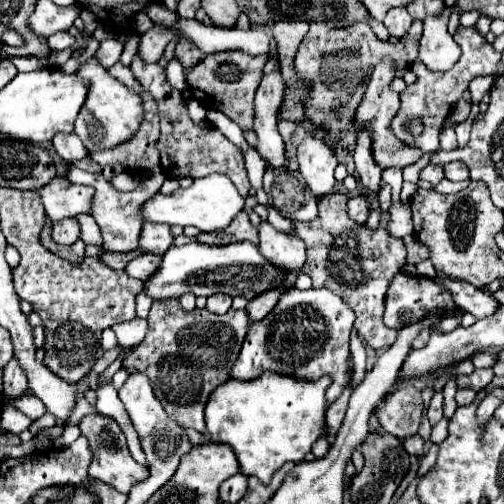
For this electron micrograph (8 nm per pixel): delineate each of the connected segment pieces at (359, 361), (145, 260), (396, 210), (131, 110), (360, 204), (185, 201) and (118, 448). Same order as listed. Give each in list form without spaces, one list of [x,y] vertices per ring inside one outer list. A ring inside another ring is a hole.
[[[355,328],[352,329],[352,333],[350,335],[350,352],[354,363],[354,372],[352,378],[352,387],[354,388],[363,381],[367,371],[367,356],[365,346],[363,345],[360,338],[358,338],[358,334]]]
[[[144,253],[144,255],[140,255],[140,257],[136,257],[136,259],[132,259],[132,261],[128,263],[126,273],[128,273],[130,277],[134,277],[134,279],[144,281],[144,279],[150,277],[150,273],[154,275],[154,271],[158,269],[158,263],[160,263],[160,261],[162,261],[160,255]]]
[[[398,203],[390,205],[390,225],[388,225],[388,229],[390,229],[390,235],[394,235],[396,239],[402,239],[402,237],[414,233],[410,205],[398,205]]]
[[[96,57],[84,63],[78,69],[78,75],[90,81],[86,103],[82,105],[78,119],[76,119],[76,127],[74,127],[74,133],[82,139],[84,147],[90,153],[94,153],[94,151],[106,151],[108,147],[114,147],[114,145],[128,143],[128,139],[132,139],[138,133],[138,127],[142,123],[142,115],[144,115],[142,97],[126,89],[126,85],[116,81],[112,75],[108,75],[108,71],[98,63]]]
[[[358,195],[358,197],[352,197],[348,201],[348,215],[356,221],[356,223],[364,223],[368,219],[368,201]]]
[[[210,173],[202,179],[196,179],[188,189],[178,189],[172,195],[154,195],[142,207],[144,221],[168,223],[168,225],[194,225],[200,231],[222,231],[228,223],[244,209],[246,199],[236,191],[234,183],[222,173]]]
[[[88,415],[80,421],[80,431],[84,437],[88,437],[90,447],[94,451],[94,459],[90,465],[90,477],[98,479],[102,483],[108,483],[112,487],[116,487],[122,493],[130,493],[130,487],[134,483],[140,483],[142,479],[148,477],[148,467],[136,463],[128,451],[126,445],[126,437],[122,433],[122,429],[118,427],[118,423],[112,417],[106,415]]]

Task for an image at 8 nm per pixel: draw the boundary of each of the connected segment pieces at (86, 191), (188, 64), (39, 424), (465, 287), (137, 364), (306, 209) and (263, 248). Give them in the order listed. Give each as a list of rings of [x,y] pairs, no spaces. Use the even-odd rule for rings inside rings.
[[[54,177],[46,187],[40,189],[40,197],[46,215],[56,223],[66,217],[90,213],[94,189],[86,185],[74,185],[64,177]]]
[[[180,39],[176,43],[174,59],[180,61],[180,65],[184,67],[184,71],[190,71],[192,67],[196,67],[196,63],[202,61],[202,53],[198,51],[198,47],[194,47],[194,43],[190,43],[186,39]]]
[[[46,412],[41,418],[33,422],[29,431],[35,436],[45,428],[53,427],[57,424],[57,419],[50,413]]]
[[[444,281],[444,285],[450,289],[456,305],[476,315],[476,319],[484,319],[498,311],[500,303],[494,299],[494,295],[486,295],[482,289],[476,289],[466,281]]]
[[[170,299],[170,303],[152,303],[146,339],[126,355],[124,369],[146,373],[170,419],[184,429],[192,427],[206,435],[206,401],[220,383],[232,377],[230,371],[238,359],[248,327],[250,319],[246,311],[230,309],[224,315],[214,315],[208,309],[184,311],[178,299]]]
[[[286,167],[278,171],[268,169],[264,173],[264,191],[270,205],[274,205],[282,217],[294,221],[310,221],[316,217],[318,199],[298,171],[288,171]]]
[[[262,221],[258,225],[260,231],[260,253],[272,261],[276,267],[286,269],[286,271],[294,271],[294,269],[302,269],[302,263],[306,261],[306,249],[300,237],[290,235],[290,233],[282,233],[278,229],[274,229],[268,221]]]

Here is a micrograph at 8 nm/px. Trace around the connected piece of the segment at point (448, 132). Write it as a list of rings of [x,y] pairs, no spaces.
[[[444,129],[440,133],[440,149],[446,149],[446,151],[456,149],[456,133],[454,133],[454,129]]]

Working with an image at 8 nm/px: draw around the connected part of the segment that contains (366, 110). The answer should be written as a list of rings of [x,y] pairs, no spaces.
[[[382,61],[376,65],[374,73],[372,73],[372,79],[368,83],[368,89],[364,93],[364,99],[358,107],[358,113],[356,113],[356,129],[368,129],[370,131],[370,139],[372,139],[372,155],[374,155],[374,161],[378,163],[380,169],[386,169],[386,167],[408,167],[412,163],[416,163],[420,157],[422,157],[422,151],[406,145],[404,141],[400,141],[392,131],[390,131],[390,123],[394,119],[394,115],[398,113],[398,107],[400,107],[400,95],[398,93],[392,93],[390,91],[390,81],[394,79],[394,67],[392,67],[392,61]]]

